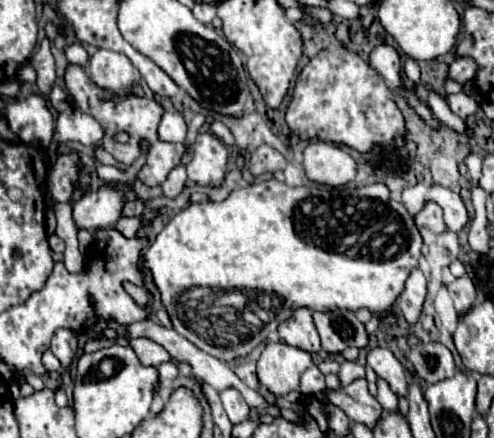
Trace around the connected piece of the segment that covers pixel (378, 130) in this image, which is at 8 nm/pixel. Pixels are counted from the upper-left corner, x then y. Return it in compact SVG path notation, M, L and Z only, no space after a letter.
M348 48L320 50L298 74L286 108L288 128L304 142L322 140L344 144L362 154L374 146L402 148L406 124L384 78Z

